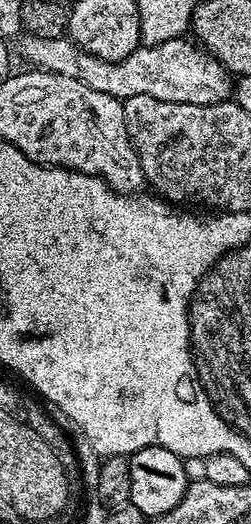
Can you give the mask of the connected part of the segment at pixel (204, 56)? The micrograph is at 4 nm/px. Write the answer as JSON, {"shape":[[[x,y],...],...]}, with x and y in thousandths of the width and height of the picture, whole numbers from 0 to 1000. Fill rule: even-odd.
{"shape":[[[80,67],[76,99],[139,134],[307,149],[402,179],[458,183],[482,195],[546,179],[641,187],[641,195],[737,195],[769,202],[833,202],[916,193],[928,183],[928,145],[865,109],[745,73],[677,76],[641,84],[562,88],[482,118],[390,115],[371,103],[331,99],[279,73],[147,73]]]}

